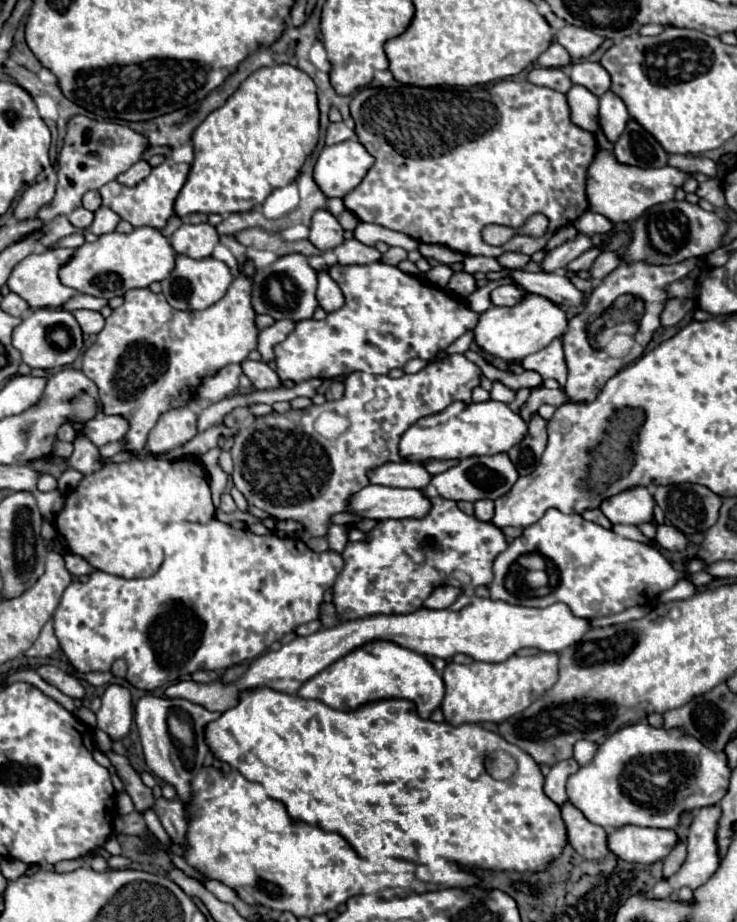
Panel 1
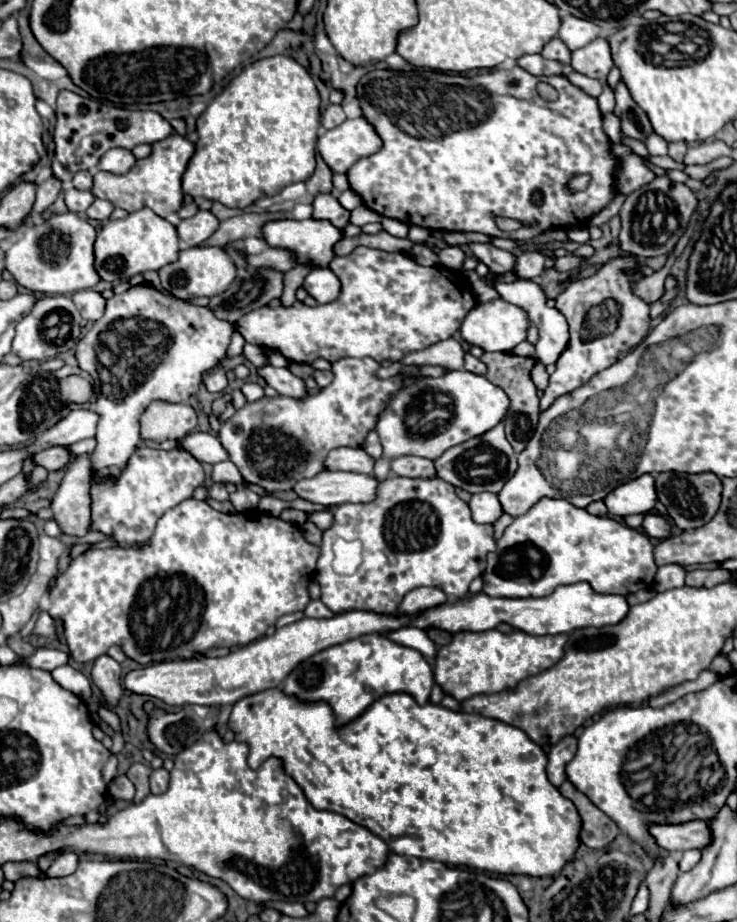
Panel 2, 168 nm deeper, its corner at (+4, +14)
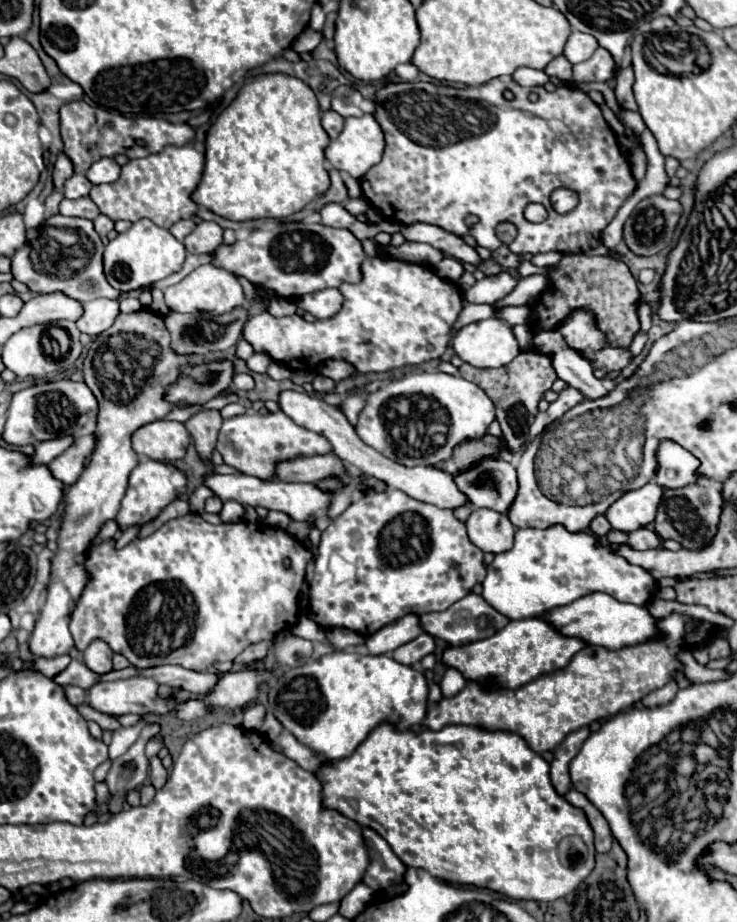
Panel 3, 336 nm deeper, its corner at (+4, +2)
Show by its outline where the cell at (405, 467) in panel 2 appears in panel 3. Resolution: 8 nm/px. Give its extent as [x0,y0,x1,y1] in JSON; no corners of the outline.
[278,389,466,509]

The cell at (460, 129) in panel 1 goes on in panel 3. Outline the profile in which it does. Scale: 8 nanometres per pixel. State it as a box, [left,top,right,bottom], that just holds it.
[360,77,636,255]

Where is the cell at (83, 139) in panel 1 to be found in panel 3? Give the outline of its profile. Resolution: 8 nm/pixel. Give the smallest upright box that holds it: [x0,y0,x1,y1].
[60,101,194,173]

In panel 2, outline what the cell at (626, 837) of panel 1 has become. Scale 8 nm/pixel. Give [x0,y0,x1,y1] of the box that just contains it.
[650,821,712,853]

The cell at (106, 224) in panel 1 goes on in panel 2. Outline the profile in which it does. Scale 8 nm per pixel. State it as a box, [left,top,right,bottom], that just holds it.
[86,199,114,221]

